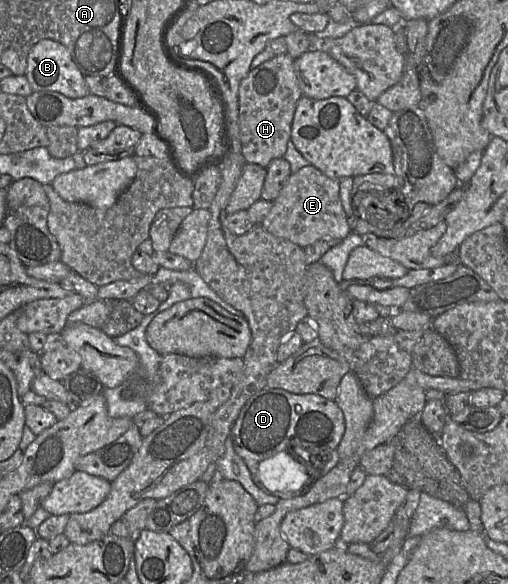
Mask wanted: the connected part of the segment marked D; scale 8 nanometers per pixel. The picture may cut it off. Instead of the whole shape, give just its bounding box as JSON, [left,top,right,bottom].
[230,387,344,484]

